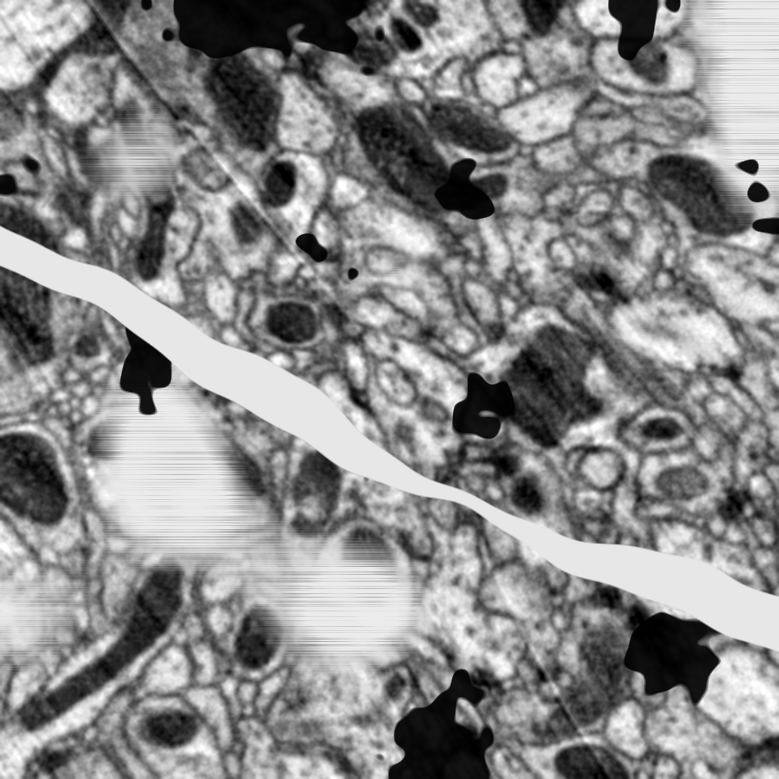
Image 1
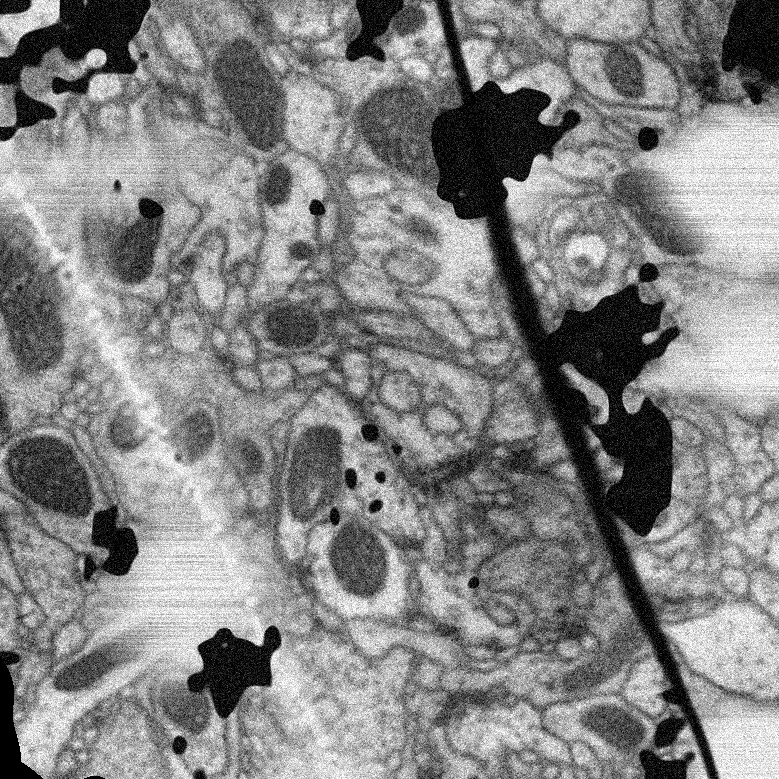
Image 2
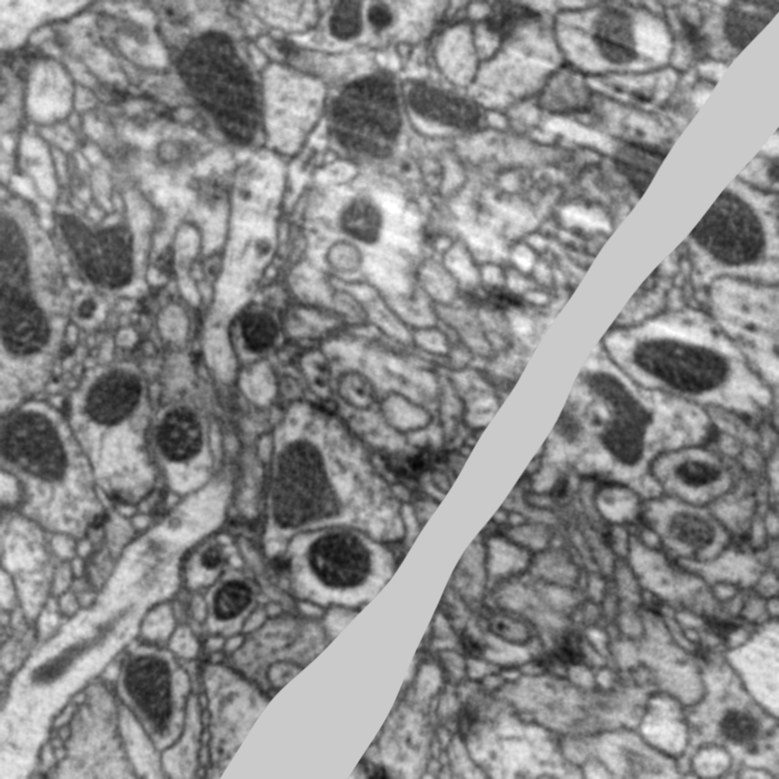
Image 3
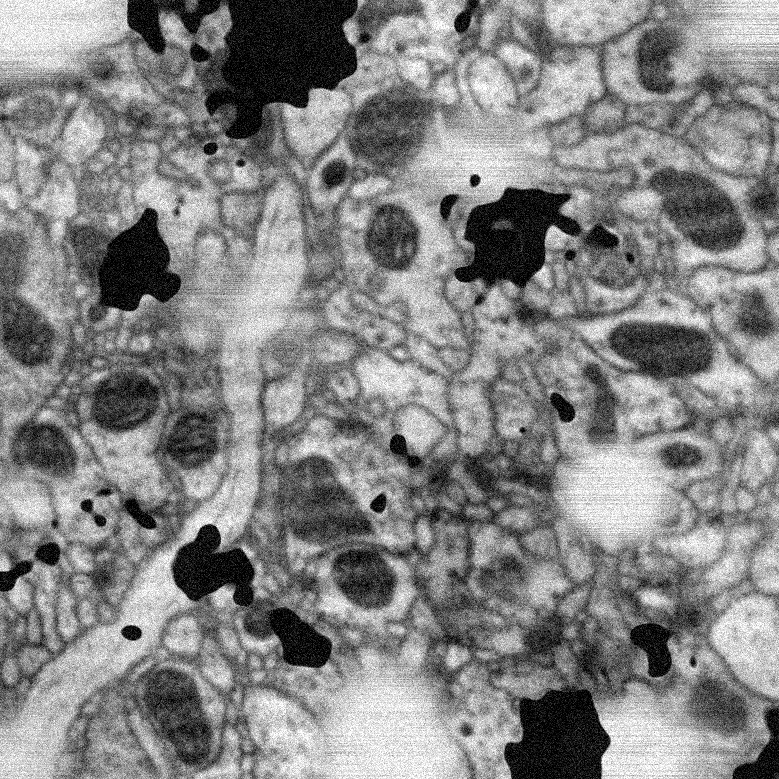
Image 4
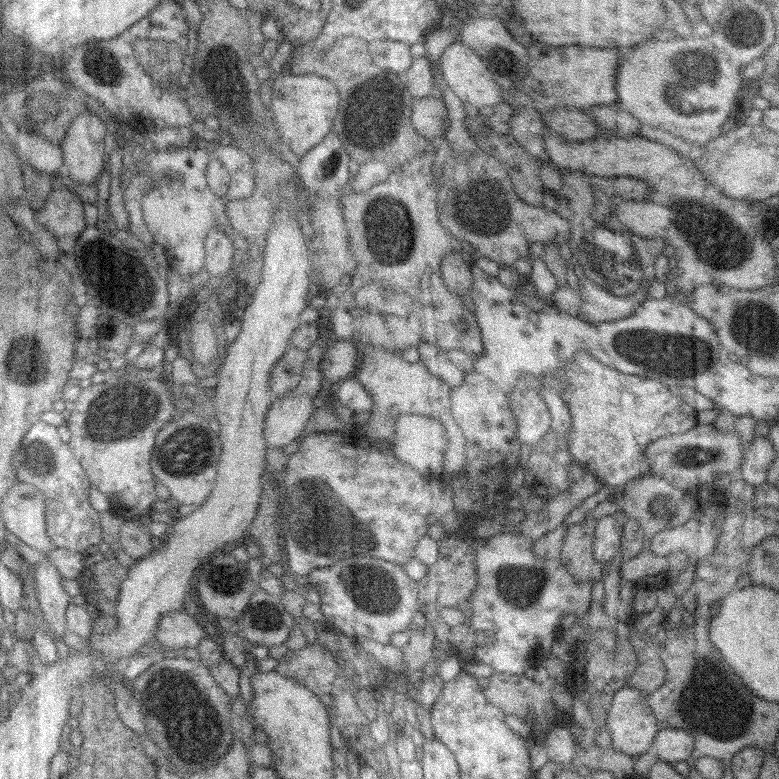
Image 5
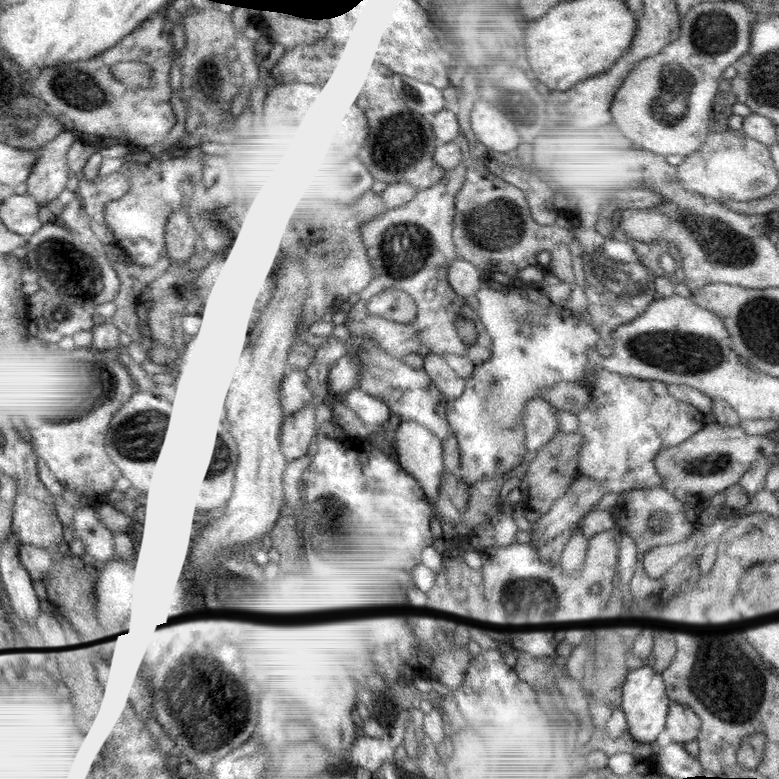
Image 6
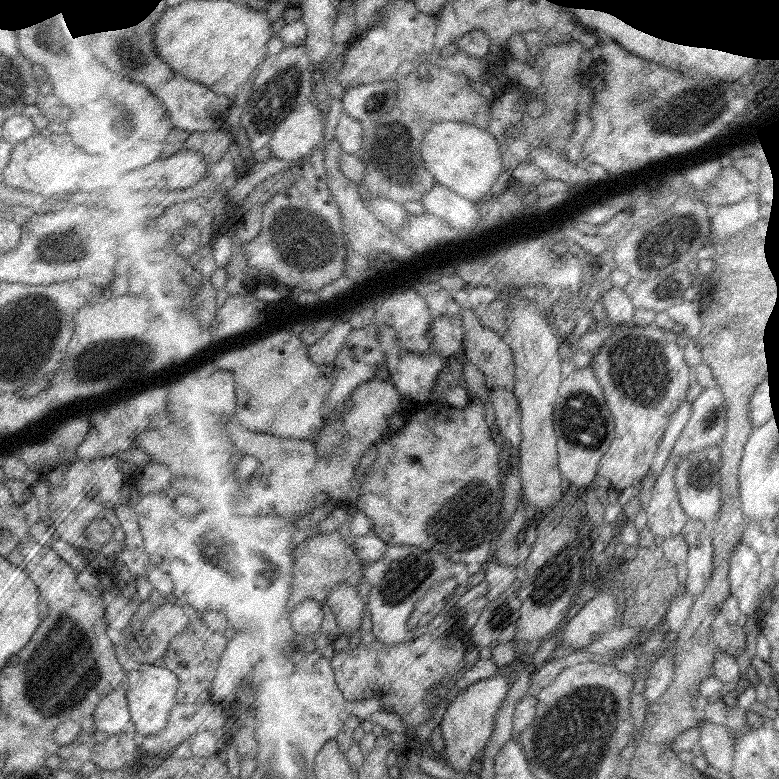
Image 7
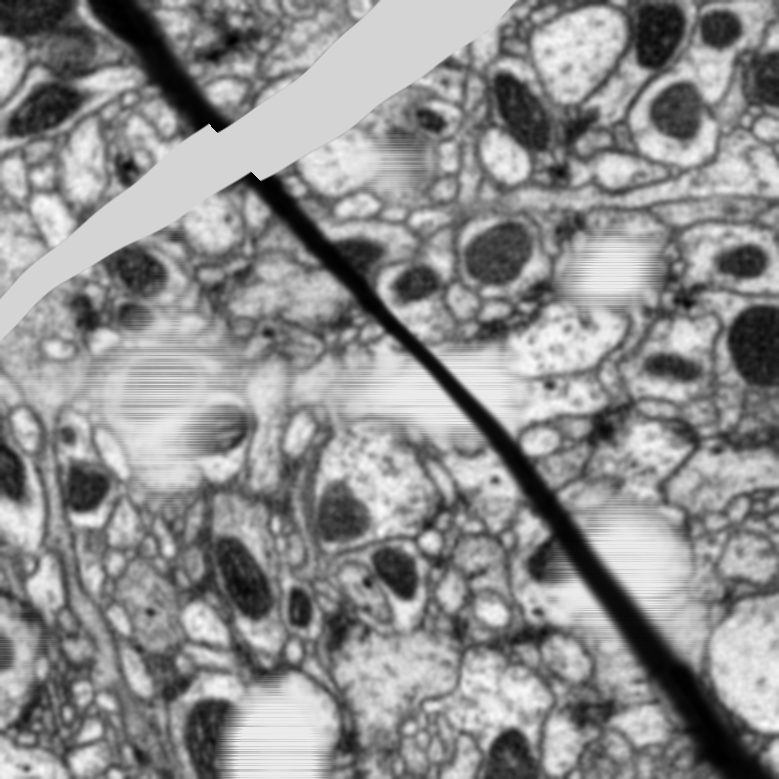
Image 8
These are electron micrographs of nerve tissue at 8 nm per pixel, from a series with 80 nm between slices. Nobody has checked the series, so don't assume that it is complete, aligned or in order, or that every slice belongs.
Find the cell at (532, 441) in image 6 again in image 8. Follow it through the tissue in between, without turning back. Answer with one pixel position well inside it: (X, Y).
(539, 441)

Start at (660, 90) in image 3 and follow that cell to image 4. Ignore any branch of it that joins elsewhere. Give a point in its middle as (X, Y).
(673, 120)

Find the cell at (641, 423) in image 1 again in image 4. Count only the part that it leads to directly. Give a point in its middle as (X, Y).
(675, 458)

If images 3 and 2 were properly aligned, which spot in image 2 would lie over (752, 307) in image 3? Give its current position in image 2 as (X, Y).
(701, 295)

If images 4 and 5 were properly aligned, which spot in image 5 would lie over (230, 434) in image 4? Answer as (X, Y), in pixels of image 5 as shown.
(225, 449)

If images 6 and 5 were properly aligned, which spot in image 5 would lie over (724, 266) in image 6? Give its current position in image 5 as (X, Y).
(719, 267)

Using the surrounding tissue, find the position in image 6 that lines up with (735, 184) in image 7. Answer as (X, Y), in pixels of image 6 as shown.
(8, 213)

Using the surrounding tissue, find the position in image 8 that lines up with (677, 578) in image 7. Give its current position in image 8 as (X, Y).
(115, 594)

